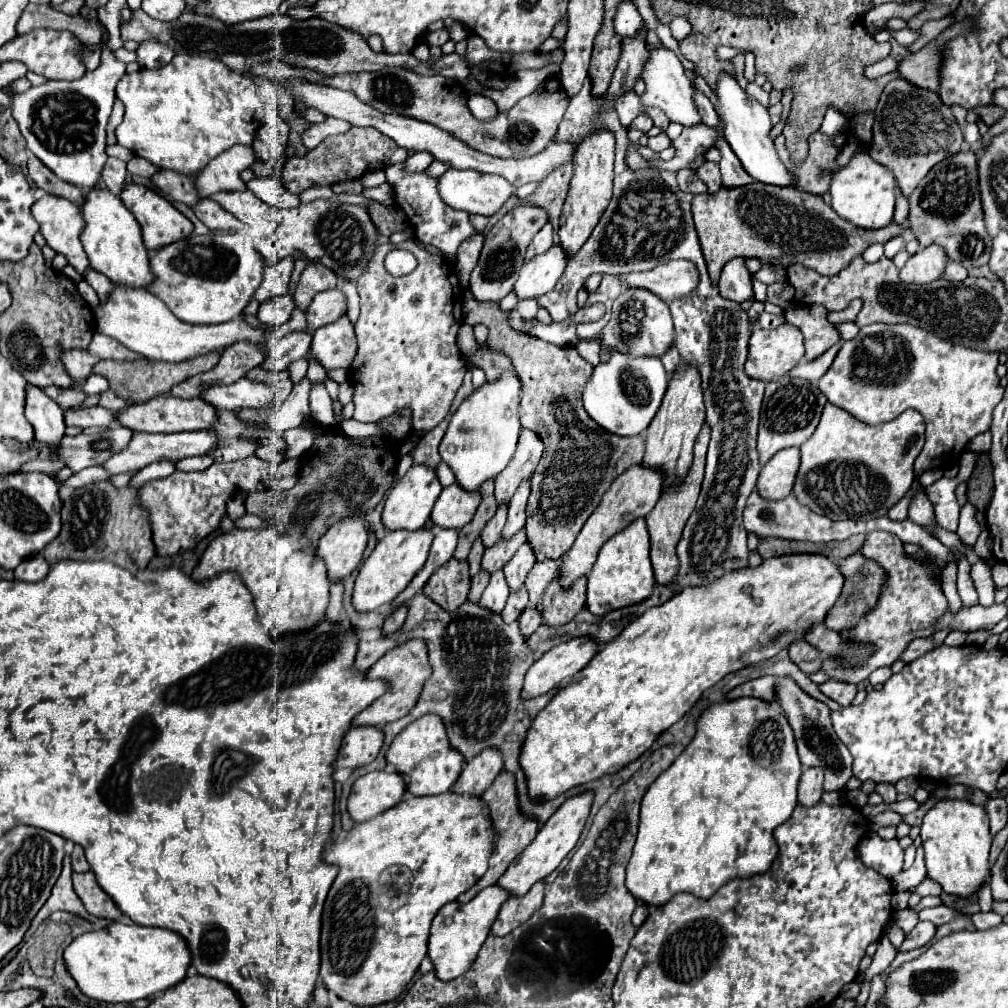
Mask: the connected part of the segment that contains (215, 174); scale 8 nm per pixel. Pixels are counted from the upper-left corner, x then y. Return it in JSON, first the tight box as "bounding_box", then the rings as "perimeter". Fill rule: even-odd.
{"bounding_box":[196,144,256,198],"perimeter":[[[238,144],[210,161],[196,180],[200,196],[208,198],[220,190],[244,190],[246,186],[240,180],[240,172],[246,170],[254,162],[254,158],[256,156],[252,146]]]}

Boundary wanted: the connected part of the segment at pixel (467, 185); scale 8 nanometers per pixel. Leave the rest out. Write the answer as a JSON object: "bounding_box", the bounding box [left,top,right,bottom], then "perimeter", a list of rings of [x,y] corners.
{"bounding_box":[438,170,514,214],"perimeter":[[[446,170],[438,178],[440,198],[456,210],[468,214],[494,214],[514,192],[502,176],[490,176],[474,170]]]}

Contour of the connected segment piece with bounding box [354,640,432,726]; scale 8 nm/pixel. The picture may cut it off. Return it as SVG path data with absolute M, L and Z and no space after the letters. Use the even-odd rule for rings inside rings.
M408 640L408 642L402 642L400 646L392 648L368 672L368 678L386 678L390 682L390 690L384 696L380 696L378 700L374 700L364 712L360 712L354 718L354 726L384 726L388 722L400 720L414 708L414 704L418 702L418 696L424 688L424 682L430 676L432 676L432 668L428 662L426 640Z

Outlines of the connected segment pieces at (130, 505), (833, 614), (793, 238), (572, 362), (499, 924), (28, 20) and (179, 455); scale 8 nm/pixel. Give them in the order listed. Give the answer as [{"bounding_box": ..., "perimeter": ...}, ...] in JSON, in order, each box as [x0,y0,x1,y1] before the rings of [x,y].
[{"bounding_box":[42,480,156,568],"perimeter":[[[100,480],[76,488],[62,504],[62,530],[42,550],[42,556],[54,564],[56,560],[102,560],[112,552],[124,550],[140,568],[146,568],[156,548],[152,542],[152,528],[146,508],[140,504],[138,488],[116,488],[110,480]]]},{"bounding_box":[826,552,886,632],"perimeter":[[[860,552],[848,556],[846,560],[840,560],[838,564],[840,564],[840,568],[842,568],[842,574],[846,576],[846,584],[844,584],[842,596],[838,598],[838,604],[834,604],[834,608],[830,610],[830,616],[826,616],[826,626],[828,626],[830,630],[842,632],[842,630],[854,628],[854,626],[856,626],[854,622],[856,622],[860,616],[868,614],[868,610],[872,610],[872,606],[876,606],[878,596],[882,594],[882,584],[886,584],[886,578],[884,578],[882,566],[880,566],[876,560],[868,560],[868,558],[862,556]]]},{"bounding_box":[692,182,904,284],"perimeter":[[[752,182],[742,188],[720,188],[714,194],[696,194],[692,214],[710,278],[718,284],[722,266],[736,256],[758,258],[770,264],[802,264],[818,274],[834,276],[870,244],[884,244],[904,232],[904,226],[890,224],[878,230],[862,230],[840,218],[822,196],[800,192],[792,186],[770,186]]]},{"bounding_box":[464,292,644,560],"perimeter":[[[464,292],[464,322],[468,324],[484,324],[488,332],[490,344],[494,348],[502,348],[514,364],[514,370],[518,372],[522,380],[522,426],[530,428],[538,434],[542,434],[542,428],[548,428],[550,432],[550,444],[546,444],[546,452],[532,476],[532,494],[528,500],[528,512],[526,512],[526,534],[528,540],[536,552],[538,560],[544,558],[560,558],[564,556],[570,546],[574,544],[582,524],[586,518],[592,514],[592,510],[598,506],[602,494],[610,488],[612,480],[622,474],[628,466],[642,462],[644,456],[644,436],[634,436],[634,438],[622,438],[616,434],[606,432],[590,416],[586,416],[586,410],[582,406],[582,388],[586,384],[586,378],[590,378],[592,364],[584,360],[574,346],[558,346],[552,342],[544,342],[536,336],[516,332],[510,326],[510,310],[502,310],[496,302],[480,302],[472,296],[472,292]]]},{"bounding_box":[492,882,546,936],"perimeter":[[[536,882],[524,896],[508,898],[500,908],[498,918],[492,924],[492,934],[506,936],[514,928],[530,920],[532,914],[542,906],[544,894],[546,894],[546,882]]]},{"bounding_box":[16,4,88,42],"perimeter":[[[28,4],[26,10],[20,16],[20,24],[16,26],[18,34],[26,34],[36,28],[52,28],[52,30],[68,30],[74,32],[82,42],[88,42],[88,36],[84,34],[84,18],[80,14],[68,16],[64,12],[58,12],[50,4]]]},{"bounding_box":[102,432,214,474],"perimeter":[[[134,432],[130,444],[112,454],[104,464],[102,468],[108,472],[108,474],[120,474],[120,472],[134,472],[134,470],[142,470],[144,466],[152,464],[152,462],[158,462],[158,460],[182,460],[186,456],[202,456],[202,454],[208,454],[208,450],[214,448],[214,436],[210,432],[178,432],[178,434],[138,434]]]}]

